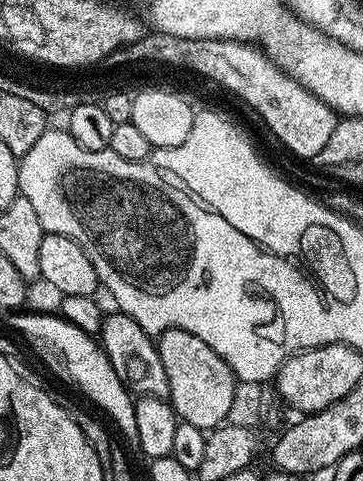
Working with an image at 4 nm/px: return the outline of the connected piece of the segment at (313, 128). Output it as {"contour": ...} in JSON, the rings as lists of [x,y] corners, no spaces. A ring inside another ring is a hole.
{"contour":[[[155,31],[149,34],[143,34],[134,43],[112,51],[104,57],[103,66],[122,67],[144,60],[201,73],[206,80],[229,89],[236,97],[241,97],[264,120],[265,127],[296,156],[312,161],[322,147],[326,147],[338,122],[336,110],[322,103],[322,99],[314,96],[309,89],[299,85],[289,73],[274,64],[263,49],[242,41],[182,39]]]}

